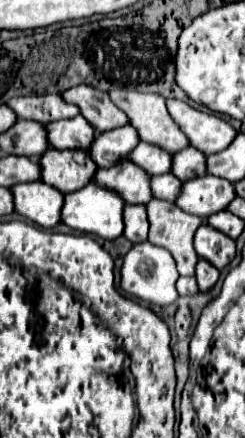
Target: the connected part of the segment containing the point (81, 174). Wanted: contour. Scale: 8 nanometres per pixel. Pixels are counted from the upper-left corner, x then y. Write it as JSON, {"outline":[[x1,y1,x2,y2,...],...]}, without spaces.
{"outline":[[48,149,44,157,40,157,42,167,42,181,58,189,60,193,72,193,82,187,86,187,94,175,98,165,88,159,86,165,78,165,72,159,72,151,60,151,60,149]]}

